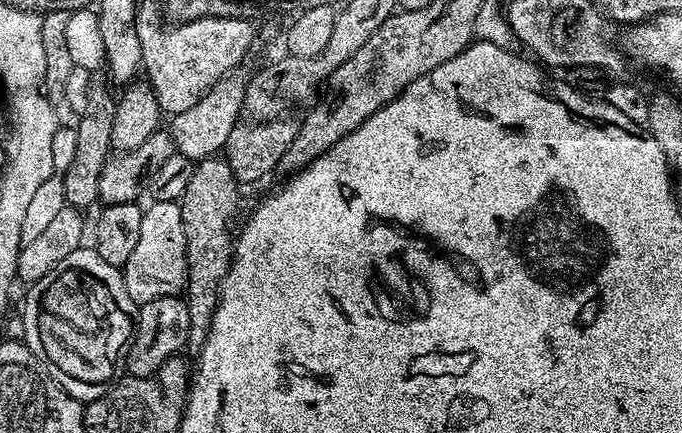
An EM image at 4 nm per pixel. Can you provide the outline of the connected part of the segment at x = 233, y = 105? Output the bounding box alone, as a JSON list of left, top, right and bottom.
[170,74,245,162]

